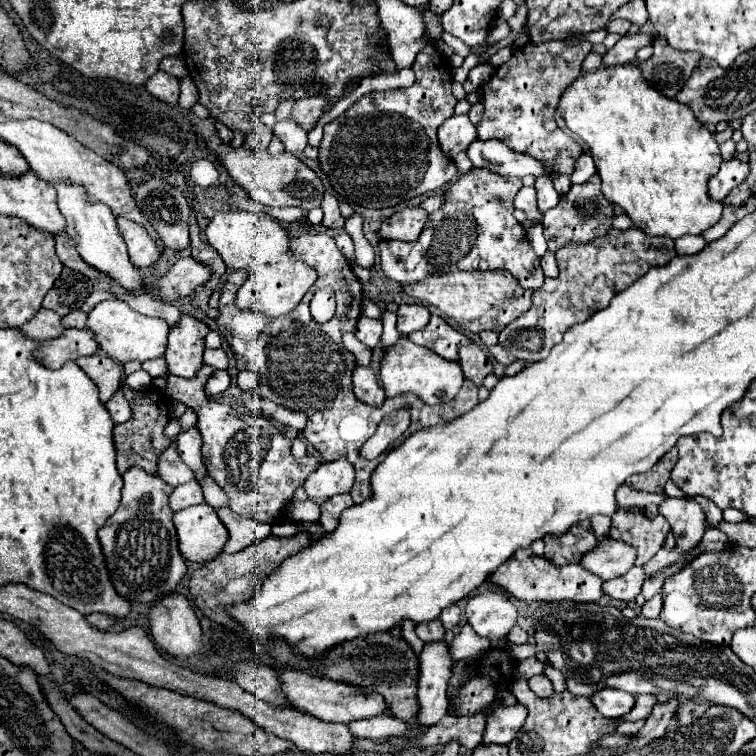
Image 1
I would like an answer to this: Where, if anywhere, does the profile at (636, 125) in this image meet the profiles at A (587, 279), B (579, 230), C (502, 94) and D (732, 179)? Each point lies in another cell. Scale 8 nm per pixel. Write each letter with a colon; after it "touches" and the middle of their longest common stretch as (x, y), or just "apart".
A: touches (651, 235)
B: touches (601, 190)
C: touches (564, 92)
D: touches (708, 185)

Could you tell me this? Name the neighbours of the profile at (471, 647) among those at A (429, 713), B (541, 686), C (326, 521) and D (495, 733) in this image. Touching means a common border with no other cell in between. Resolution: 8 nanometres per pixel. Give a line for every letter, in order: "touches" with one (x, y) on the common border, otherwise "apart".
A: touches (450, 654)
B: apart
C: apart
D: apart

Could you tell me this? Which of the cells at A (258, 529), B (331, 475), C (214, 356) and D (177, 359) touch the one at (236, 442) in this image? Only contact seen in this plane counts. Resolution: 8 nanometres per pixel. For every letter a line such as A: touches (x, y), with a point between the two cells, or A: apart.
A: touches (248, 517)
B: touches (310, 472)
C: touches (209, 365)
D: touches (189, 377)

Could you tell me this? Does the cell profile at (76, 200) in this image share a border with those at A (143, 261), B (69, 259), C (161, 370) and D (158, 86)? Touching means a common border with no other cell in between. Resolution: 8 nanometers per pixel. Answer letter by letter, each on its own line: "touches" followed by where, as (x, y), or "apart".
A: touches (125, 244)
B: touches (81, 257)
C: apart
D: apart

